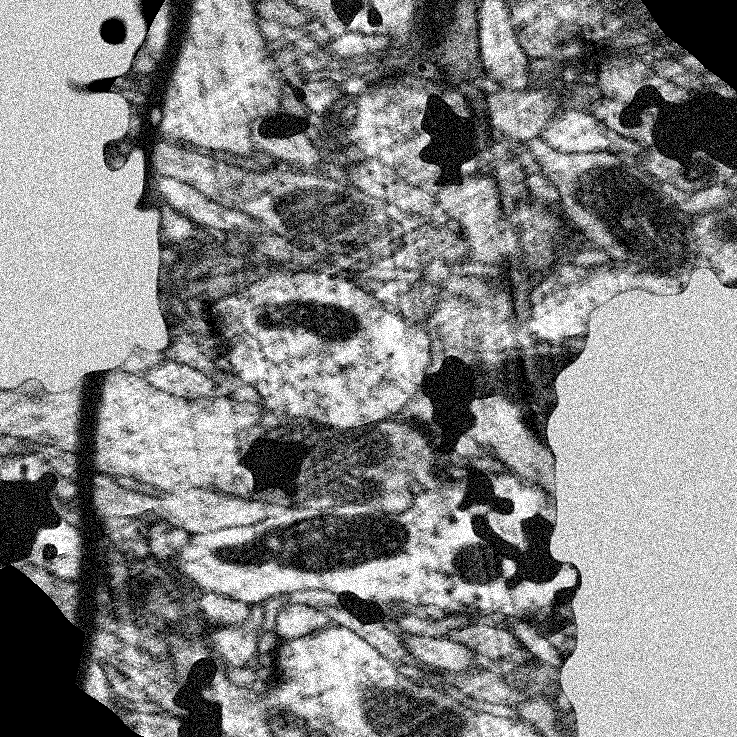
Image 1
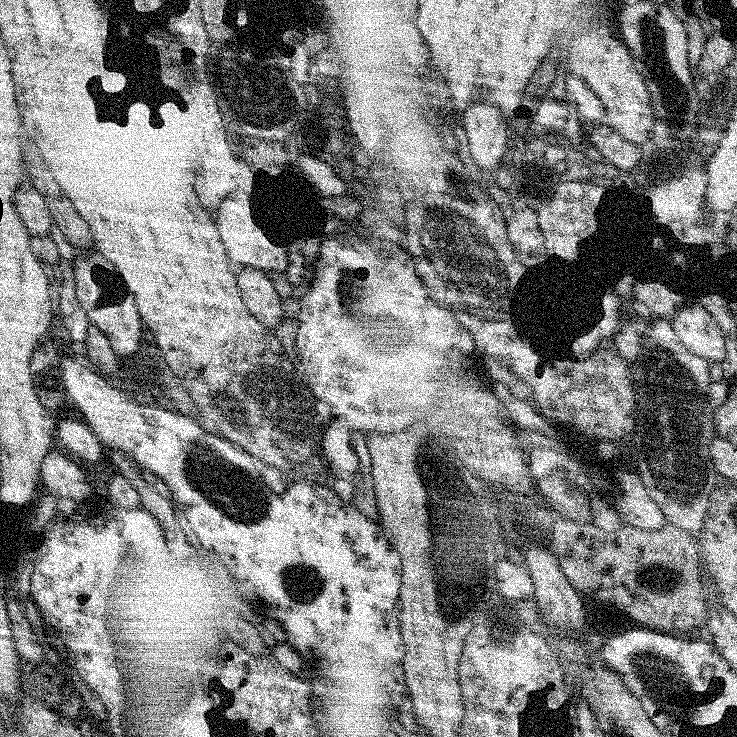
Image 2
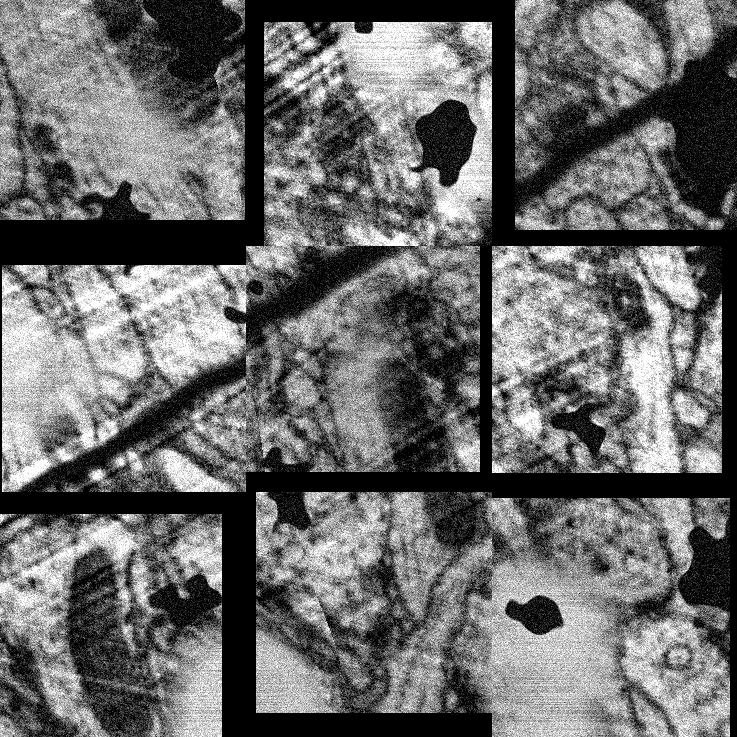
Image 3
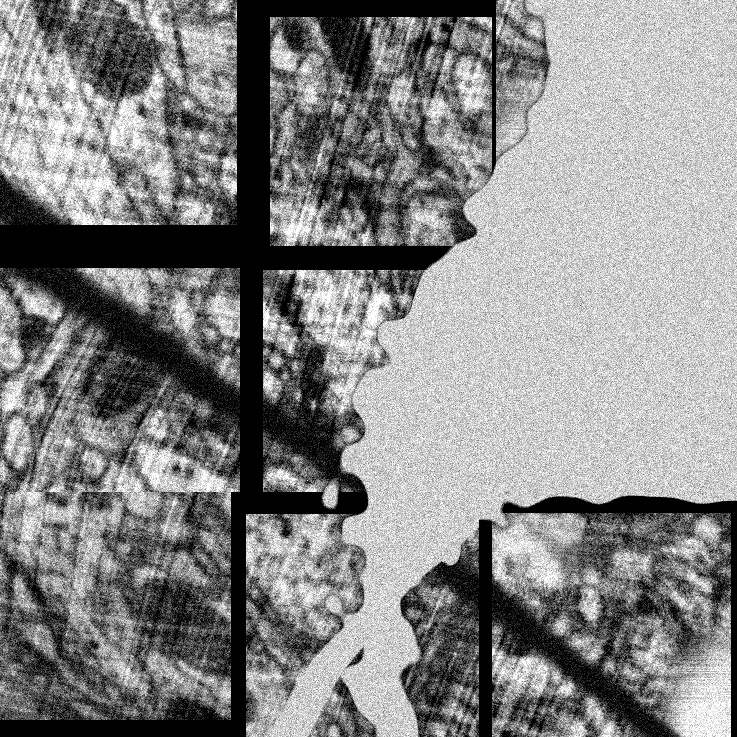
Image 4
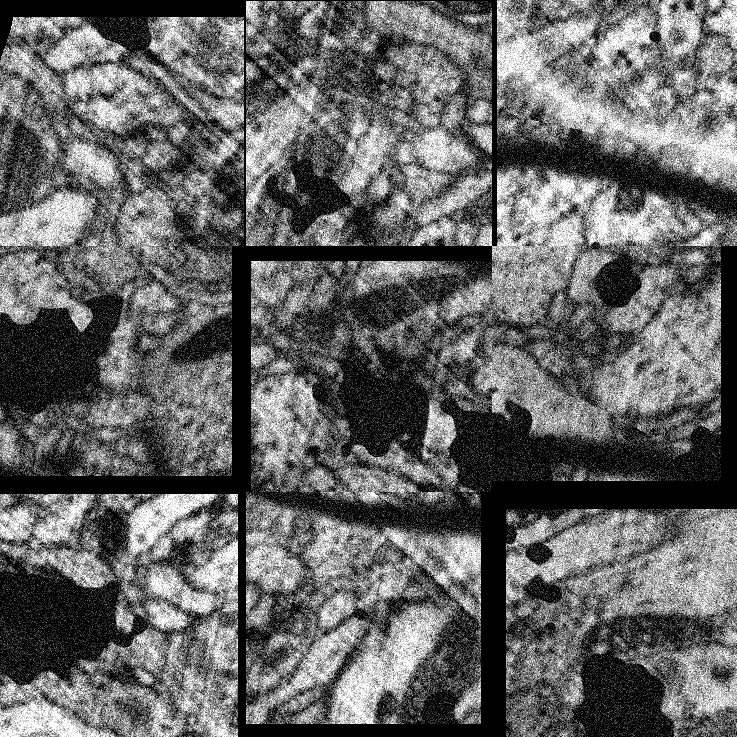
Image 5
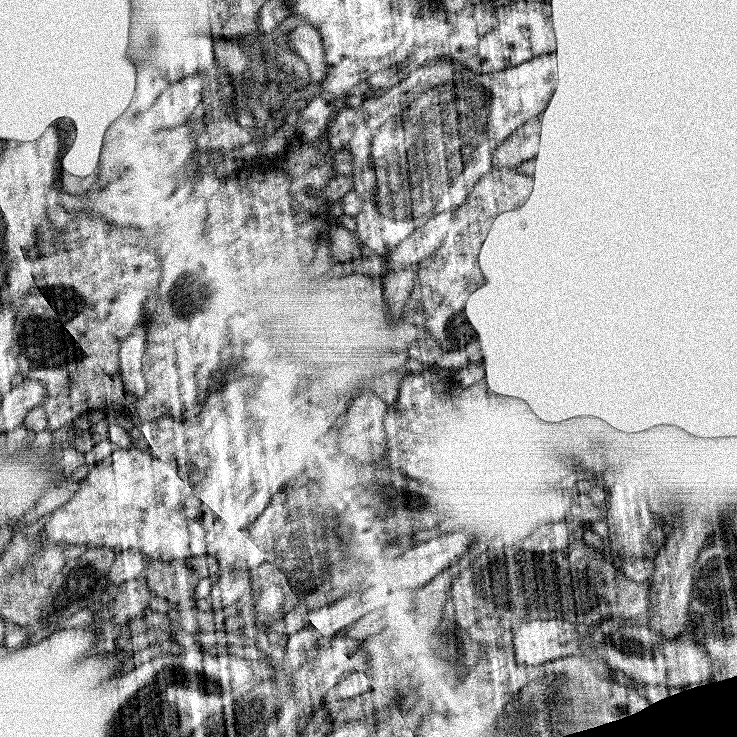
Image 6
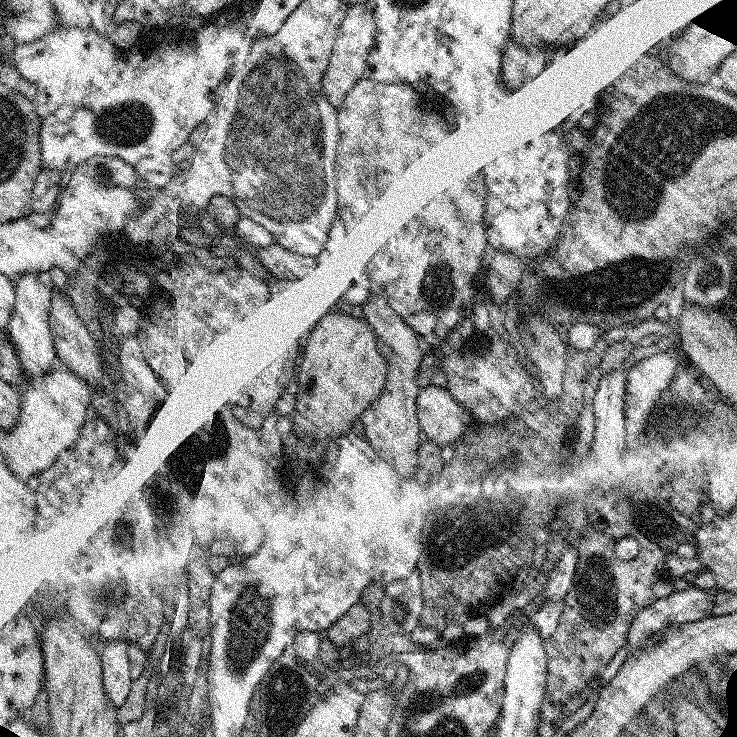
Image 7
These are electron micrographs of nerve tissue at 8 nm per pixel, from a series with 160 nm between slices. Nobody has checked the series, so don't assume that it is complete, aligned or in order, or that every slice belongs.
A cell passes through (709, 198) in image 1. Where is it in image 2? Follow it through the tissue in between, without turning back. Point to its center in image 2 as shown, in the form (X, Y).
(731, 464)

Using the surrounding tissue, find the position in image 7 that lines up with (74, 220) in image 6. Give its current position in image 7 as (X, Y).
(39, 462)

